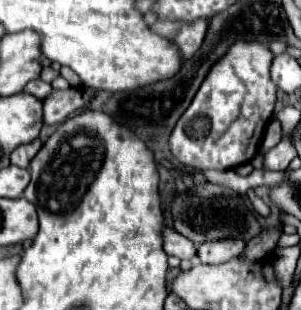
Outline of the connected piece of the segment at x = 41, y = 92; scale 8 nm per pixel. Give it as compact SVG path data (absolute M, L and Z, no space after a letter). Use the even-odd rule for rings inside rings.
M35 79L35 81L29 81L27 85L25 85L25 91L27 93L31 93L31 95L35 95L35 97L39 97L39 99L43 99L43 97L47 97L49 93L51 93L51 85L49 83L45 83L45 81L41 81L41 79Z

